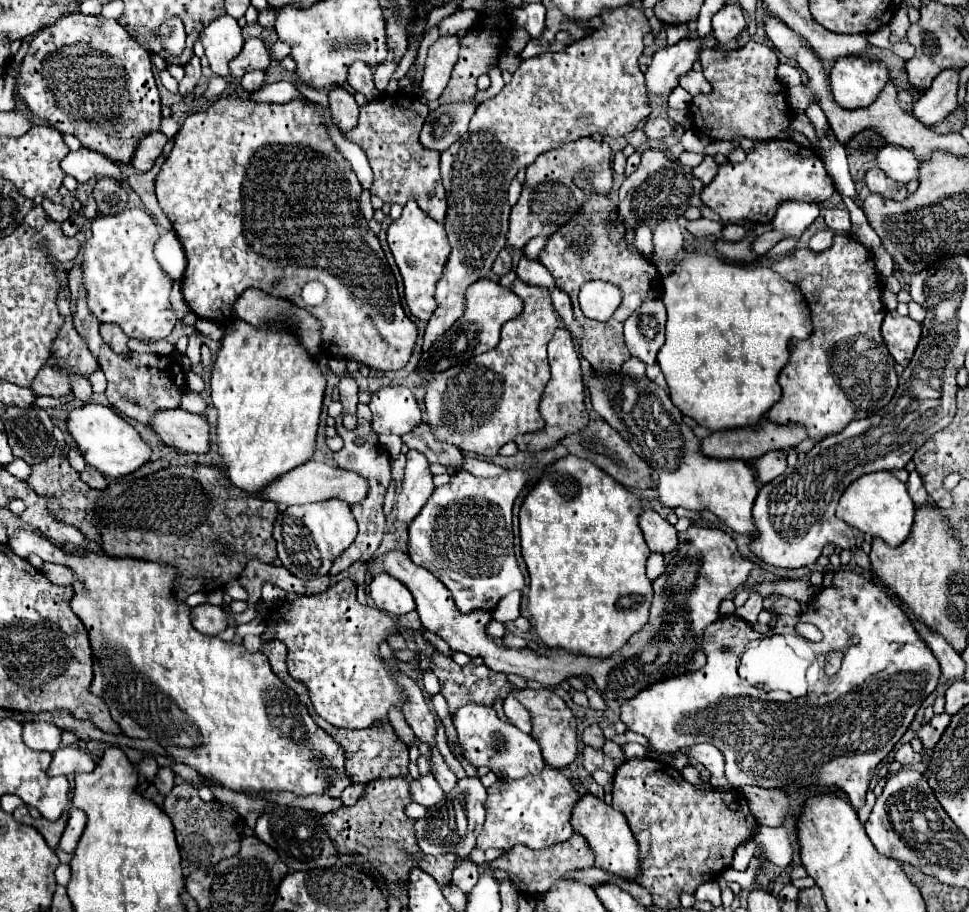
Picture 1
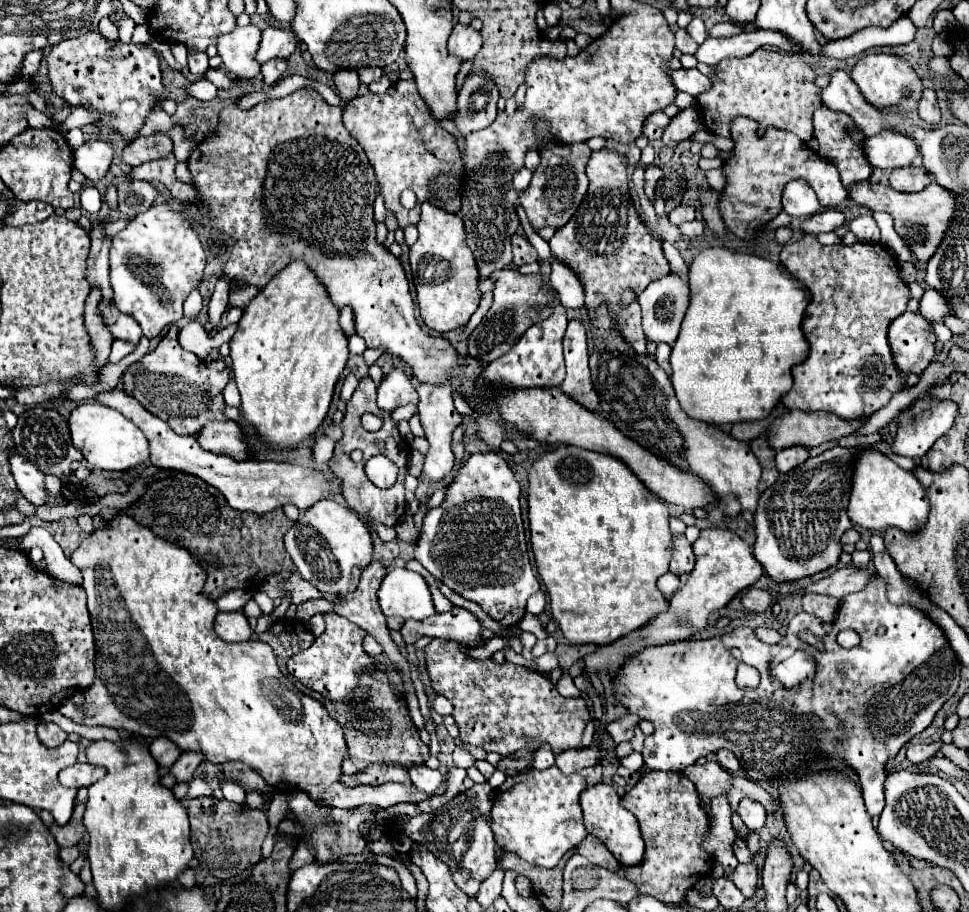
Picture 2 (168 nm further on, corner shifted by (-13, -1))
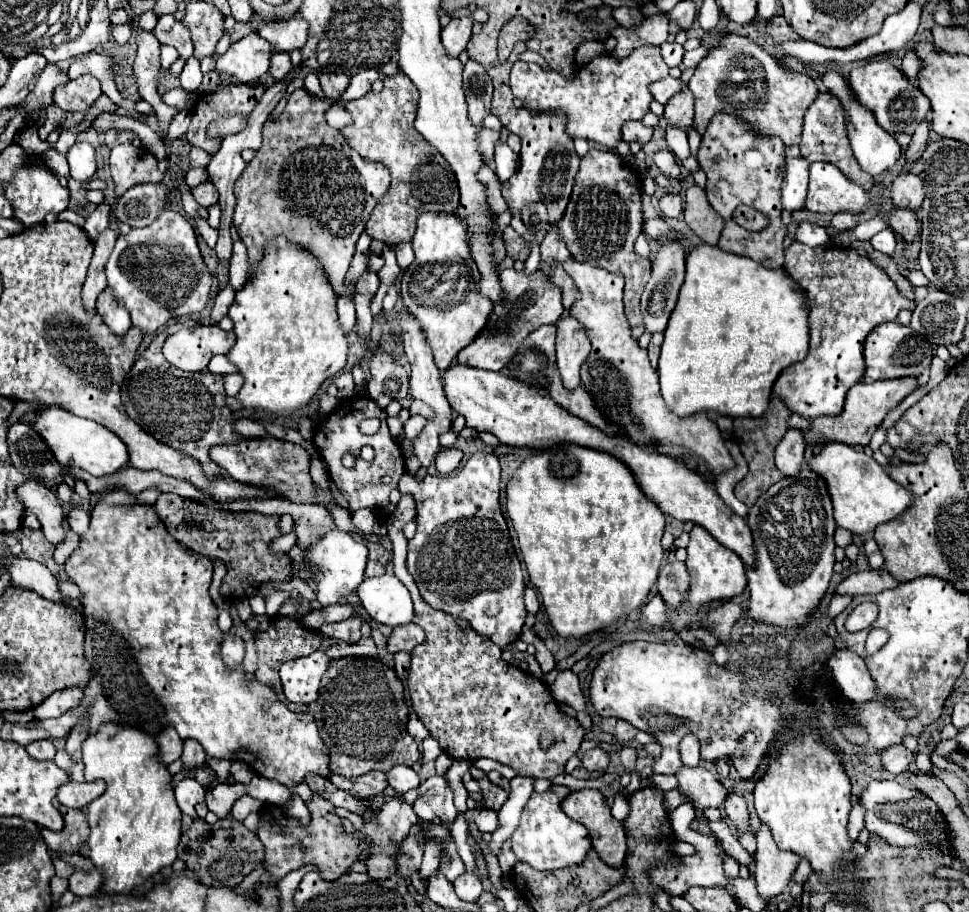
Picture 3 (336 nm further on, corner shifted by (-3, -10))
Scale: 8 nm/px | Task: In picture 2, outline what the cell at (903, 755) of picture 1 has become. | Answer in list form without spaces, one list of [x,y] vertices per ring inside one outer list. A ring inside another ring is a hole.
[[[942,740],[933,744],[918,743],[918,745],[910,745],[910,747],[906,749],[906,757],[908,757],[908,761],[912,761],[912,763],[922,763],[922,761],[934,757],[934,753],[939,751],[942,745]]]

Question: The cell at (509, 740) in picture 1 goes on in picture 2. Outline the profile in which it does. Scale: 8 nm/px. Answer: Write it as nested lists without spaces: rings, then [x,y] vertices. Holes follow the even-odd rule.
[[[588,747],[588,749],[568,749],[564,753],[558,755],[556,759],[556,767],[570,775],[570,773],[578,773],[584,767],[594,767],[598,765],[602,759],[606,757],[606,751],[600,747]]]

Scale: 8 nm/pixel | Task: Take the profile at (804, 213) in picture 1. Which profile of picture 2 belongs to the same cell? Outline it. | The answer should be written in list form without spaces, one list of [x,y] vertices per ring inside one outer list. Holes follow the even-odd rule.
[[[792,179],[784,187],[782,205],[784,211],[792,217],[812,217],[820,209],[814,189],[806,181],[798,181],[798,179]]]

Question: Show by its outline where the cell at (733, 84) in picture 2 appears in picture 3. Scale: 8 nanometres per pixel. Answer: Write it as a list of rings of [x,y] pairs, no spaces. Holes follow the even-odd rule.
[[[736,34],[724,36],[720,44],[710,50],[696,66],[688,88],[694,94],[694,128],[702,136],[712,116],[726,112],[742,118],[762,136],[780,138],[786,146],[800,144],[804,112],[818,96],[818,86],[812,78],[782,66],[762,46]]]

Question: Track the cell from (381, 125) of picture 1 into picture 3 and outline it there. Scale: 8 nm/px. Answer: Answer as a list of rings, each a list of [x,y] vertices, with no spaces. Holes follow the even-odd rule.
[[[398,72],[396,76],[386,76],[384,82],[386,84],[382,92],[368,92],[344,106],[346,112],[352,116],[352,124],[342,128],[340,132],[362,158],[380,162],[390,170],[390,188],[382,196],[382,202],[378,202],[378,206],[372,210],[366,230],[372,238],[396,246],[400,242],[412,240],[416,230],[416,216],[420,212],[454,214],[460,204],[460,194],[458,182],[448,162],[414,128],[418,90],[410,82],[410,78]]]

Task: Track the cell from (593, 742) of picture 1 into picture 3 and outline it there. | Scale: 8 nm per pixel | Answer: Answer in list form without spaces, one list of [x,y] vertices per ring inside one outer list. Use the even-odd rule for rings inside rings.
[[[618,720],[616,724],[616,734],[614,734],[614,740],[612,744],[614,746],[624,746],[626,742],[638,742],[638,744],[648,744],[648,742],[654,742],[654,738],[646,732],[640,732],[638,728],[634,728],[632,724],[624,722],[624,720]]]

